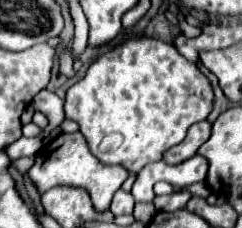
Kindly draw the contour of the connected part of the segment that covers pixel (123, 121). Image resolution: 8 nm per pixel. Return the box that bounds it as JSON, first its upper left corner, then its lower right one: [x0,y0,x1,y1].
[65,36,211,172]

